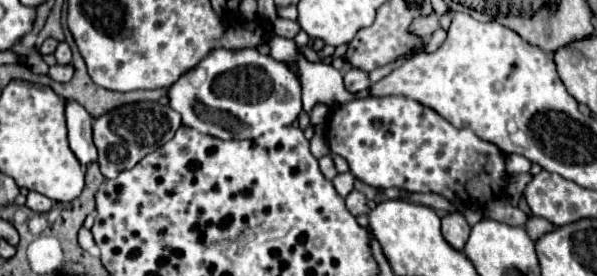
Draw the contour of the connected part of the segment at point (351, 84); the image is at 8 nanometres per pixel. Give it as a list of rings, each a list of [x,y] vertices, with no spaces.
[[[357,67],[347,69],[347,71],[343,73],[343,81],[345,81],[345,89],[347,89],[349,93],[353,93],[353,95],[355,95],[355,93],[361,93],[361,91],[365,91],[365,89],[371,87],[369,75],[367,75],[365,71],[357,69]]]

